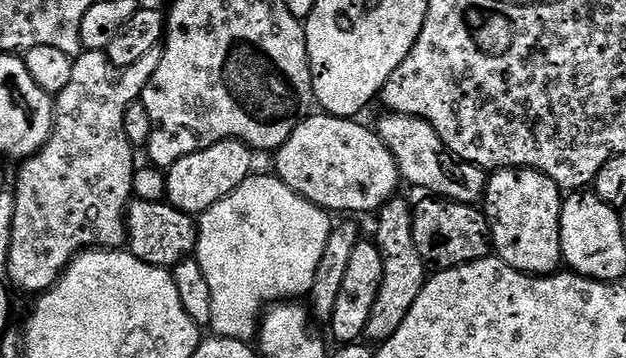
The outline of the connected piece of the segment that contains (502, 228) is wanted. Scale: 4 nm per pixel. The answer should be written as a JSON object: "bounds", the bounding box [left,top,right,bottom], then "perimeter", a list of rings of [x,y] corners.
{"bounds":[484,169,563,277],"perimeter":[[[496,169],[486,182],[484,212],[490,224],[493,252],[508,267],[532,277],[548,277],[563,268],[560,215],[563,190],[535,169]]]}

